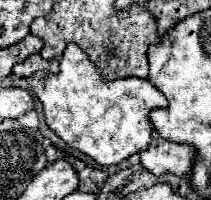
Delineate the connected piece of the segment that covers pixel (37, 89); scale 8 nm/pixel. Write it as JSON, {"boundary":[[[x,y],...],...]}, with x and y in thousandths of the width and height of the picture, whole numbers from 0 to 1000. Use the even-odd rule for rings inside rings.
{"boundary":[[[322,215],[303,265],[294,265],[294,305],[284,305],[284,355],[265,375],[237,365],[161,365],[152,385],[133,385],[133,415],[152,435],[152,465],[199,505],[209,535],[209,595],[218,625],[341,745],[370,745],[379,765],[436,785],[464,825],[521,835],[521,825],[559,825],[588,795],[607,795],[635,765],[664,765],[701,735],[711,675],[730,635],[711,615],[711,555],[730,535],[777,535],[787,485],[720,435],[701,405],[682,395],[645,395],[645,385],[607,385],[607,395],[550,395],[550,405],[493,405],[474,385],[474,365],[455,355],[455,335],[436,325],[436,305],[417,305],[417,275],[398,255],[379,255],[379,235],[360,235],[351,215]]]}

